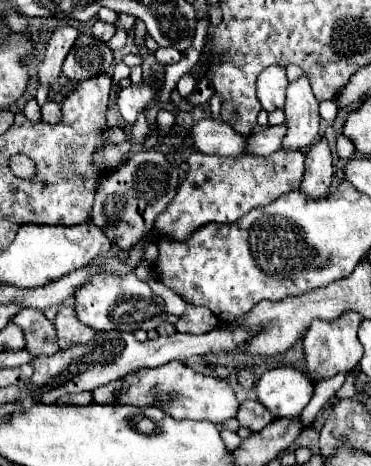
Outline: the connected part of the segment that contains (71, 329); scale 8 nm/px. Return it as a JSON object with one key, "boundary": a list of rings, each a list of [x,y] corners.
{"boundary":[[[59,306],[55,316],[55,330],[57,330],[57,344],[59,348],[69,348],[75,344],[87,344],[95,338],[95,330],[79,324],[71,306]]]}

